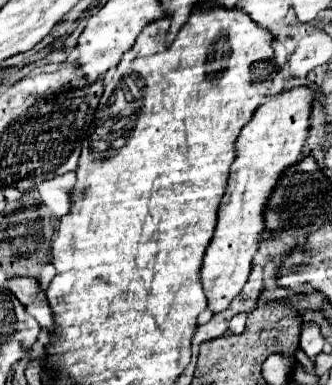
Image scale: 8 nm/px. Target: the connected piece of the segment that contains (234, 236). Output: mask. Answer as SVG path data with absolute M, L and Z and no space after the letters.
M295 87L279 93L255 111L251 123L243 127L237 139L237 157L231 165L227 193L219 207L217 229L201 267L201 283L213 315L225 311L247 283L251 259L257 253L259 237L265 229L265 205L283 171L301 159L301 149L309 135L311 103L313 93L309 87Z

